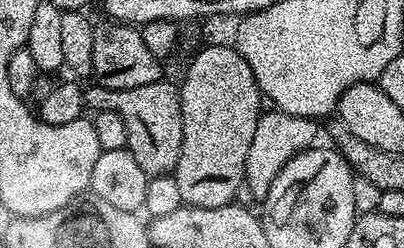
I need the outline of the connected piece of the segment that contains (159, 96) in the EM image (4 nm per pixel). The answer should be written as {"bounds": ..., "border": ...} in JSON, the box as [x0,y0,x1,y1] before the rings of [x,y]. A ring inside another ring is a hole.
{"bounds":[84,80,182,176],"border":[[[161,80],[142,84],[142,88],[111,90],[99,84],[89,85],[84,91],[84,105],[96,110],[116,110],[126,124],[126,149],[138,160],[142,172],[149,176],[172,174],[182,152],[182,108],[180,87],[174,81]]]}

